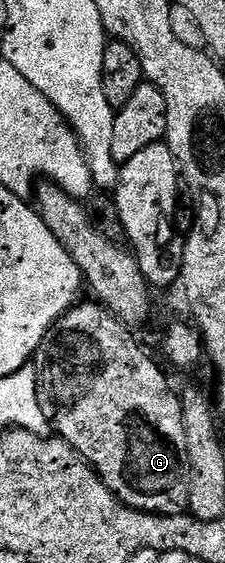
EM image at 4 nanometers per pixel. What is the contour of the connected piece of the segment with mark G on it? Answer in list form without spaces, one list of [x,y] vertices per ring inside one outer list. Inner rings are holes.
[[[79,302],[64,313],[58,321],[48,330],[48,334],[40,342],[34,354],[32,367],[38,372],[38,397],[40,410],[44,410],[44,418],[48,418],[51,429],[63,440],[76,449],[98,472],[98,477],[124,502],[129,508],[141,512],[156,512],[159,516],[180,516],[187,511],[186,503],[186,447],[184,446],[184,414],[182,413],[182,397],[177,391],[170,389],[164,373],[158,369],[158,364],[138,345],[138,340],[133,336],[131,329],[123,324],[114,313],[109,312],[97,302]]]

